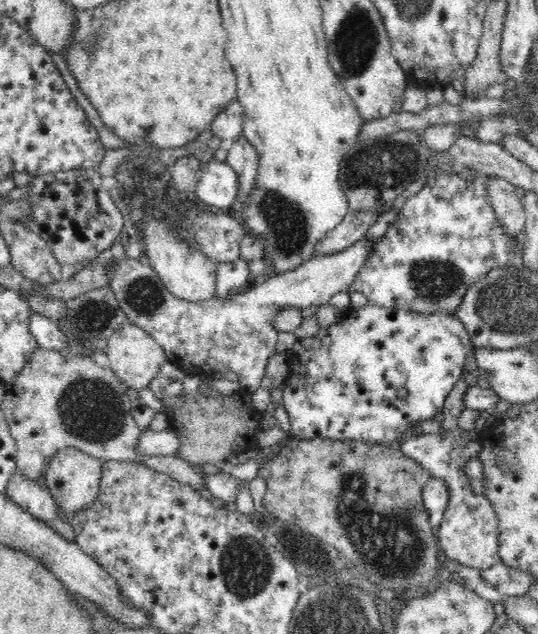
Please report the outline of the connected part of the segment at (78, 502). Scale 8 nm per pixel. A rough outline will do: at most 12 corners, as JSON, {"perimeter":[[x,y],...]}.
{"perimeter":[[76,448],[55,452],[41,482],[60,518],[91,505],[103,461]]}

